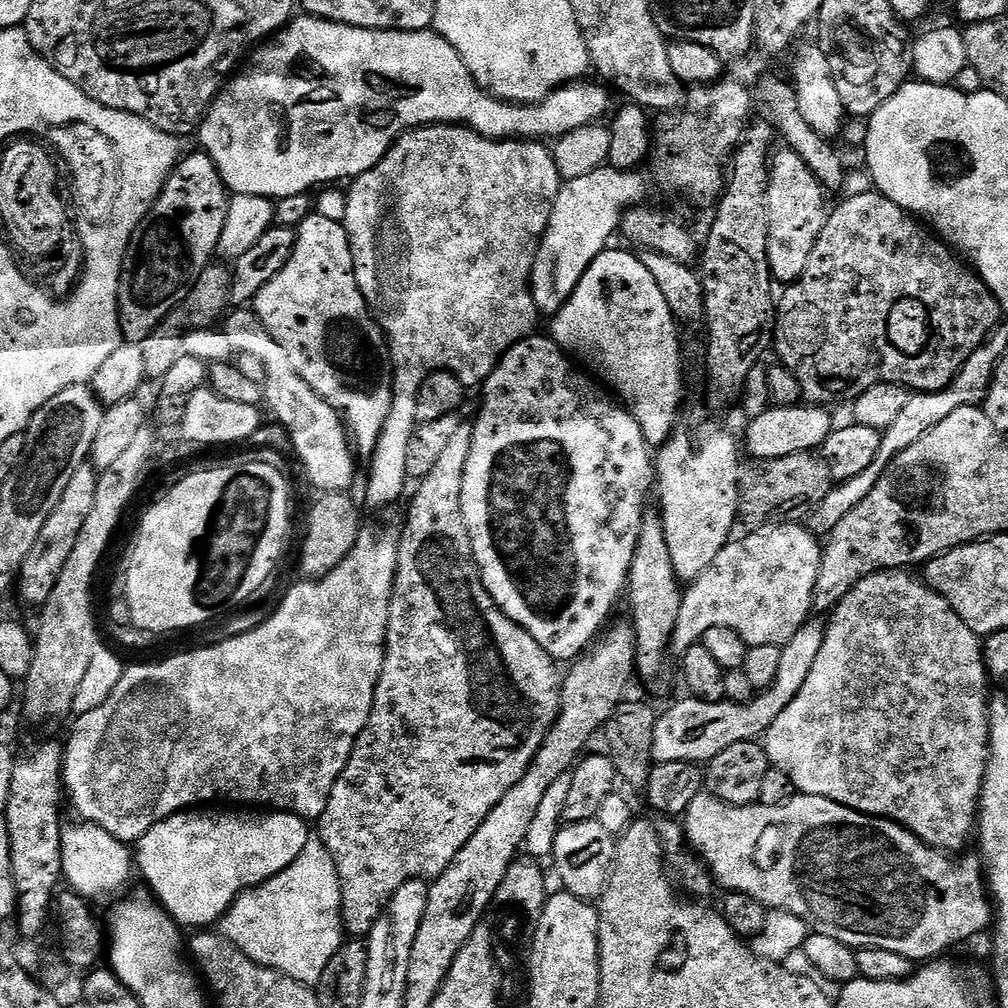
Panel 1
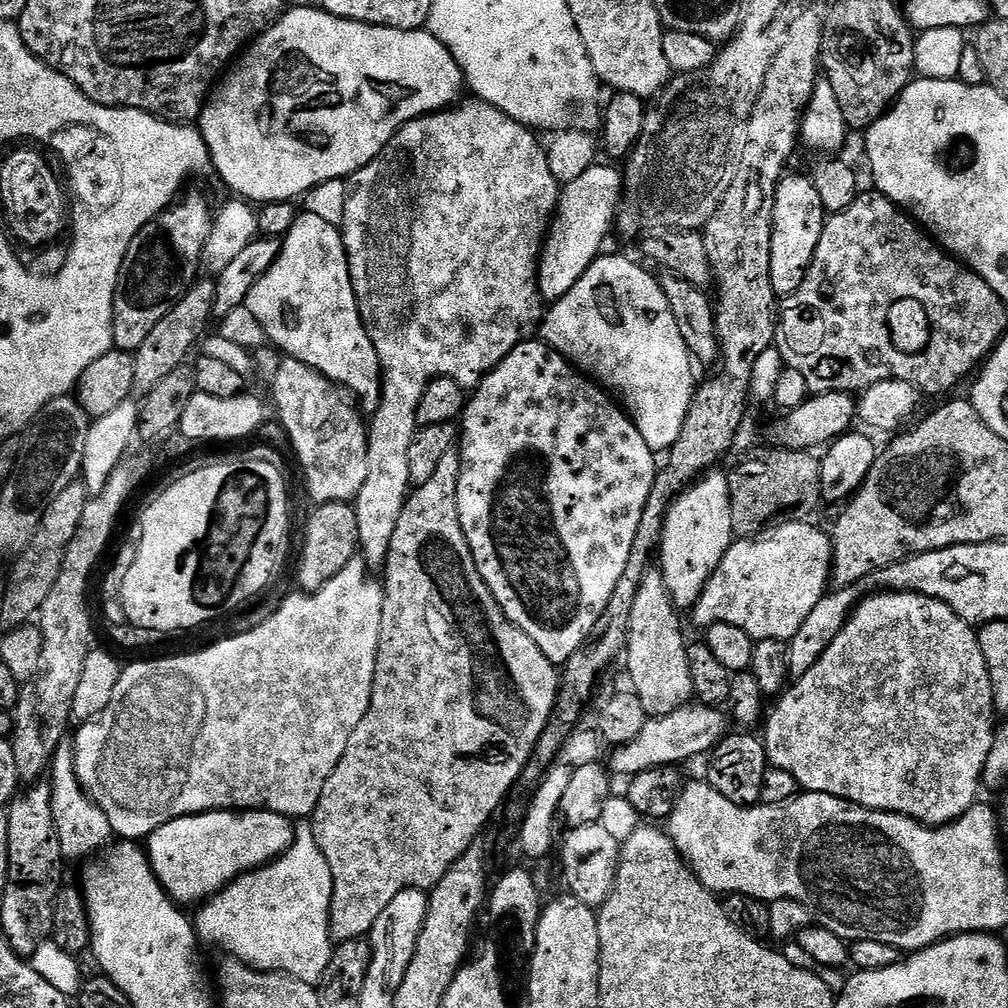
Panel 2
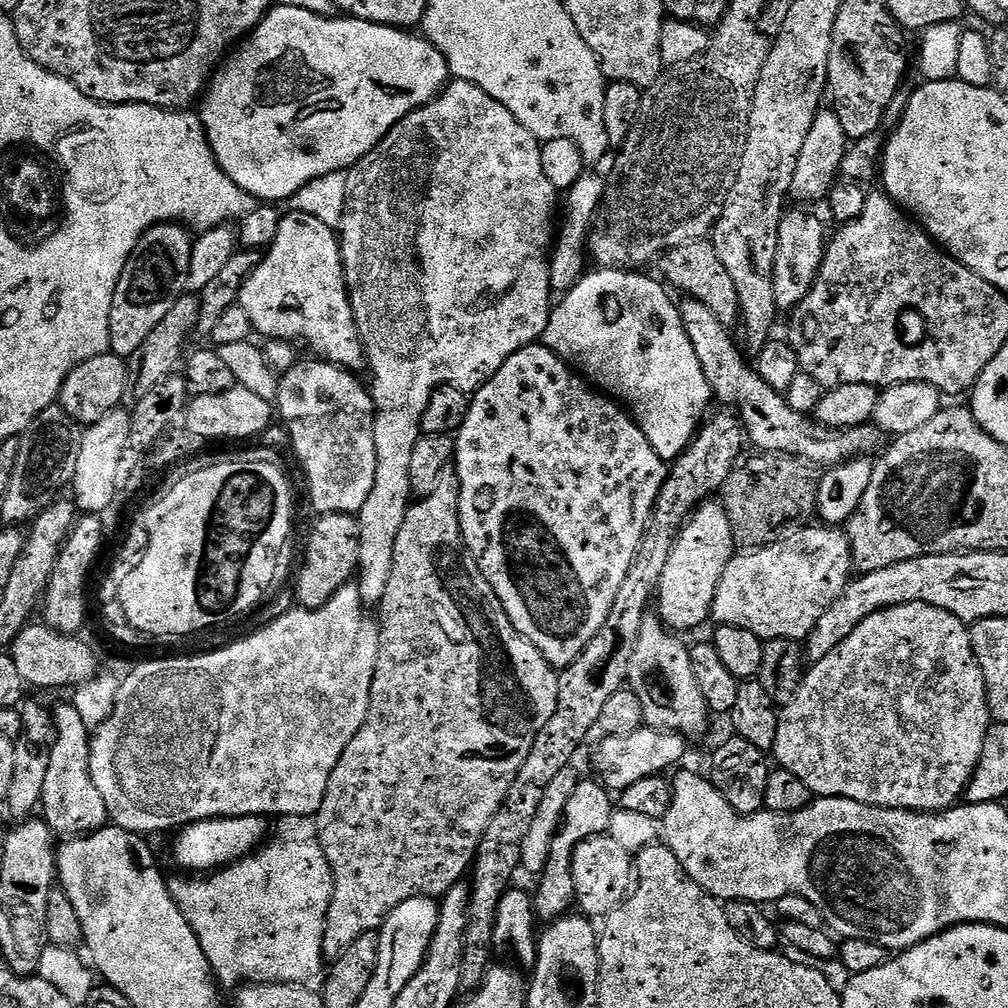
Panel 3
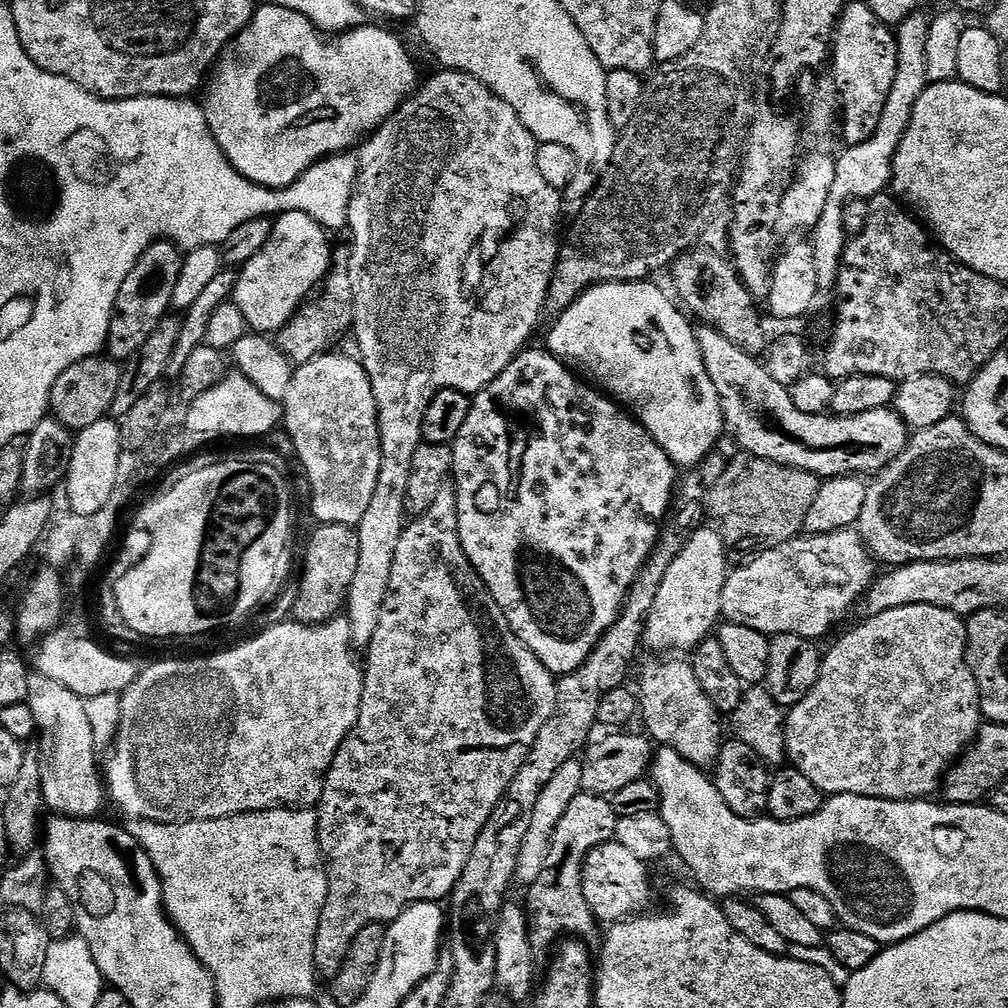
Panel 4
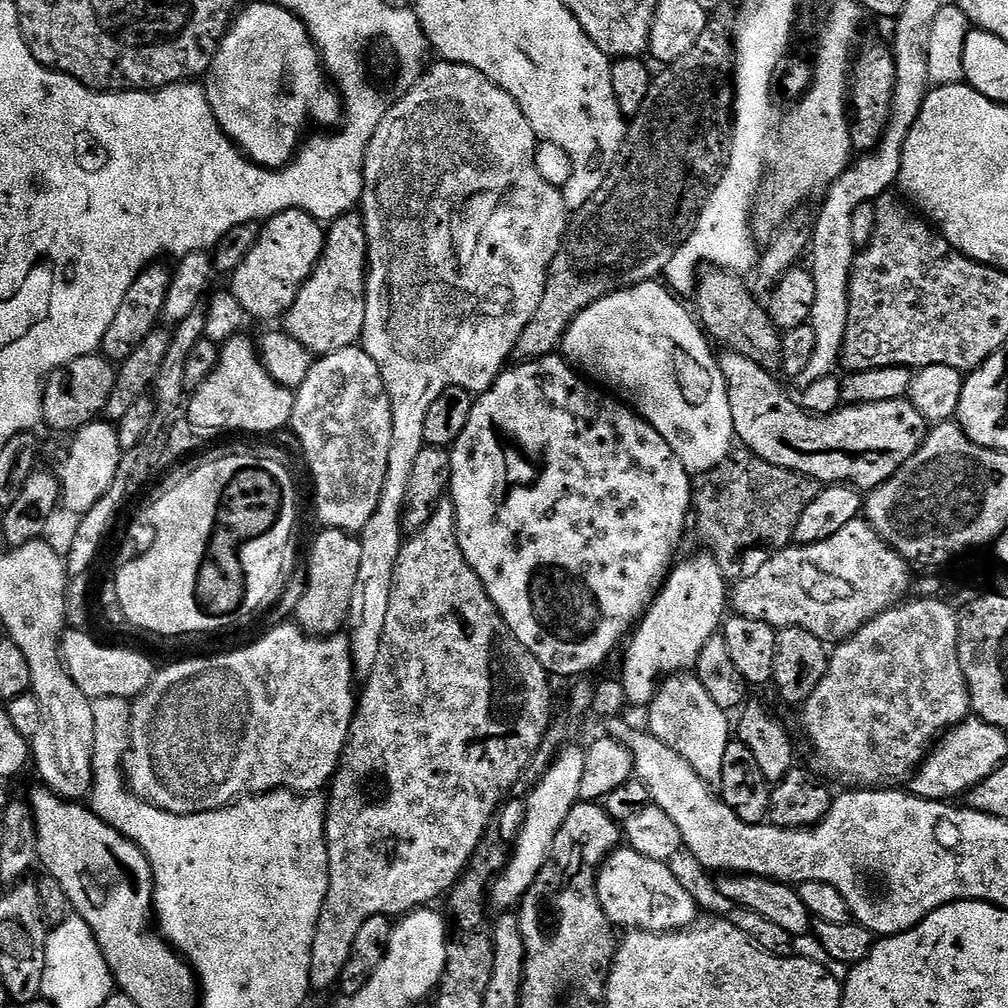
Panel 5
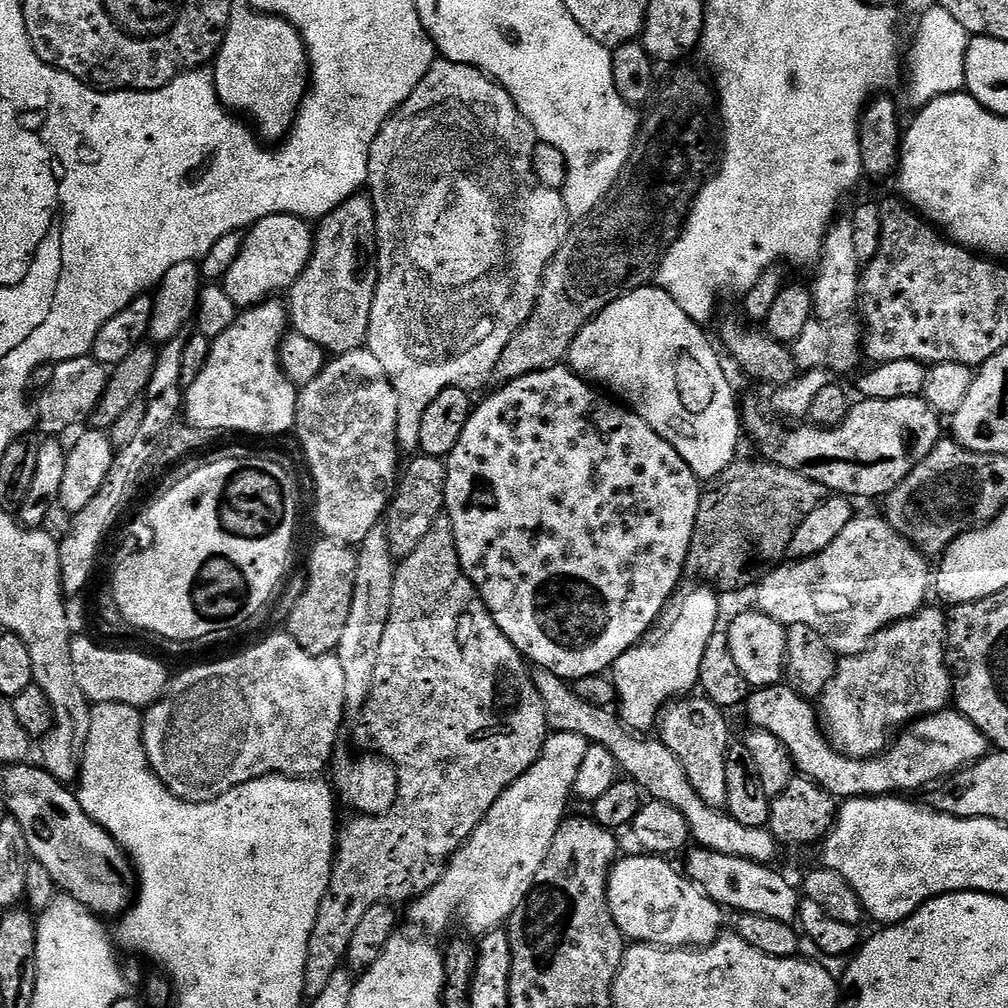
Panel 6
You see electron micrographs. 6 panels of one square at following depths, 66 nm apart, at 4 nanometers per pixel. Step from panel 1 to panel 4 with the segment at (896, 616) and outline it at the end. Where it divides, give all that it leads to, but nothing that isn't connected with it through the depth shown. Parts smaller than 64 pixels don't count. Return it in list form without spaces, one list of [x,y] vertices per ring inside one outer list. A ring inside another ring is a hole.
[[[911,604],[898,606],[894,610],[886,610],[877,616],[864,618],[857,628],[852,628],[829,652],[823,653],[820,661],[818,682],[793,708],[787,709],[784,721],[786,734],[787,763],[793,768],[802,770],[814,786],[824,793],[825,797],[842,794],[858,794],[866,798],[882,798],[883,800],[919,800],[933,795],[932,791],[941,787],[949,768],[964,755],[964,749],[976,739],[980,731],[982,713],[980,710],[980,691],[978,682],[968,665],[968,630],[965,621],[956,612],[951,612],[929,604]]]

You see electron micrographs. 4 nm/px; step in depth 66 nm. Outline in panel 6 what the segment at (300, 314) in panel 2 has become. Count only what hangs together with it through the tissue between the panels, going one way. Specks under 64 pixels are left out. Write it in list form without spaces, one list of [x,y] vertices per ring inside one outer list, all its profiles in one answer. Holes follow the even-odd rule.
[[[278,214],[253,224],[244,232],[242,254],[238,254],[234,266],[230,266],[222,281],[226,294],[230,294],[230,302],[243,310],[273,299],[277,294],[287,293],[302,270],[306,270],[306,262],[310,262],[313,239],[309,221],[301,220],[299,216]]]

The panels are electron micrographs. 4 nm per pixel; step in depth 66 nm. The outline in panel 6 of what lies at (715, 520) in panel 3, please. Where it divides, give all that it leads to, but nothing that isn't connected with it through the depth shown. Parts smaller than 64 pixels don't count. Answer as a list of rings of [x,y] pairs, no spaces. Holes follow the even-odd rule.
[[[700,587],[704,588],[692,588],[685,596],[677,595],[660,613],[659,620],[649,628],[643,640],[623,652],[611,666],[618,715],[637,734],[651,733],[664,709],[673,700],[687,697],[700,683],[706,642],[710,642],[718,630],[721,599],[711,587]]]

